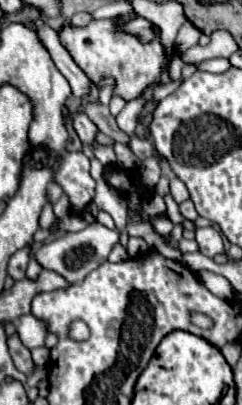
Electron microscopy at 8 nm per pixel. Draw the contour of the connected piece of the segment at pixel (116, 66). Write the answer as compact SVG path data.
M106 18L106 20L92 20L82 28L68 24L58 32L58 36L62 46L72 56L72 60L82 68L82 72L96 86L100 86L104 78L112 78L114 96L120 96L122 100L130 102L130 100L136 100L152 84L160 86L160 84L172 82L168 74L172 56L166 54L166 48L160 42L160 28L154 26L152 32L154 32L154 38L144 44L140 42L140 36L120 30L120 26L114 20Z

